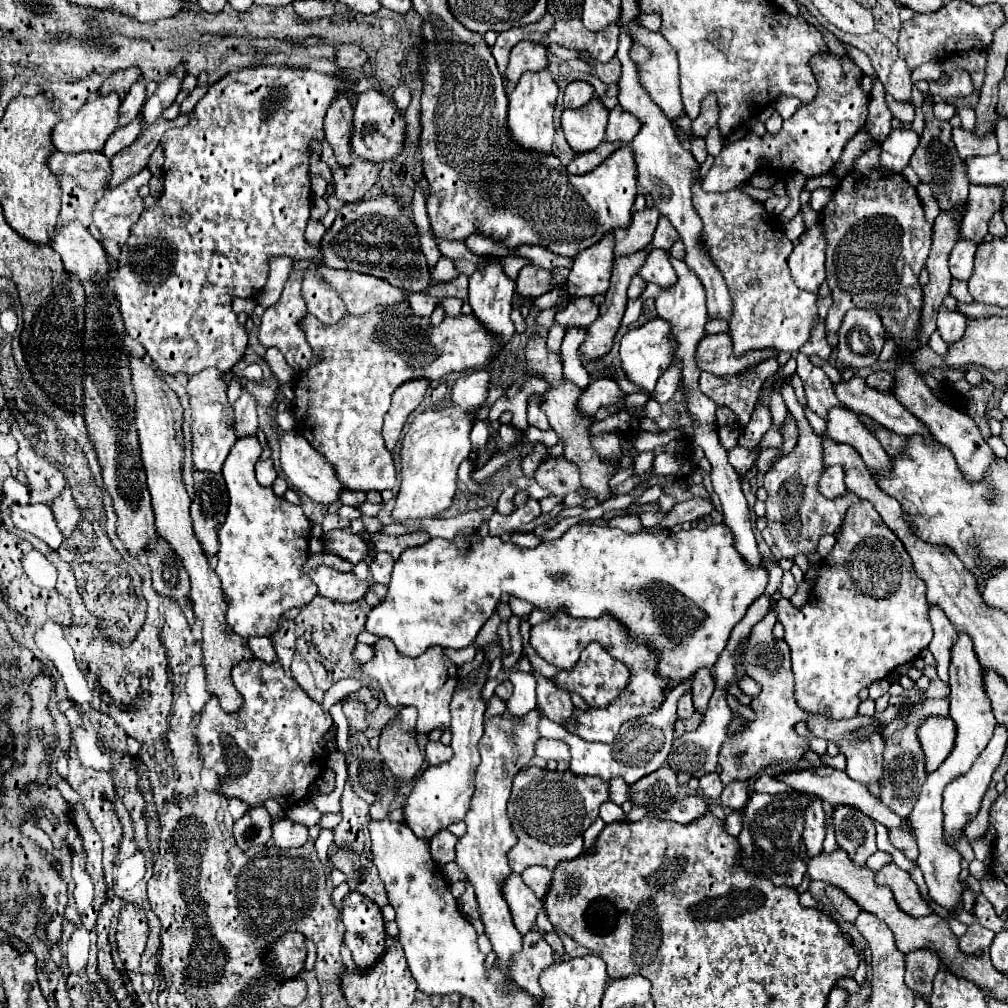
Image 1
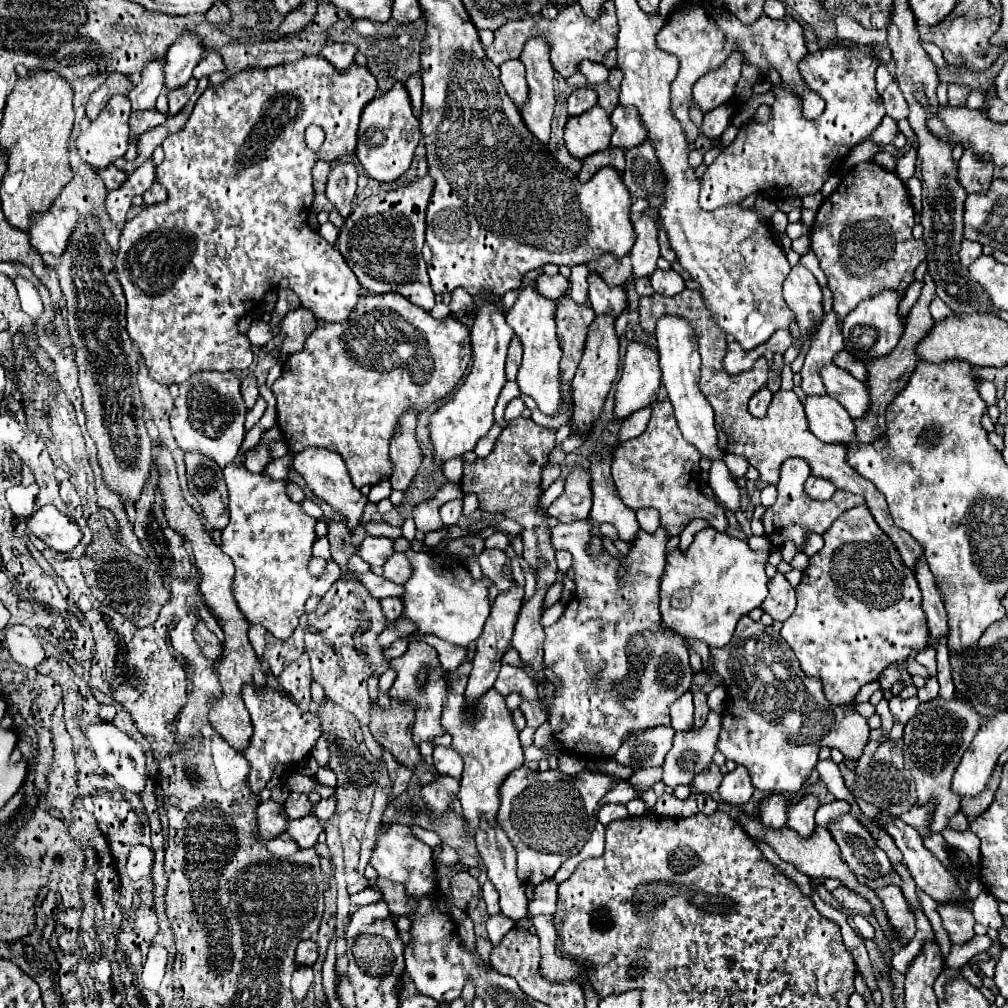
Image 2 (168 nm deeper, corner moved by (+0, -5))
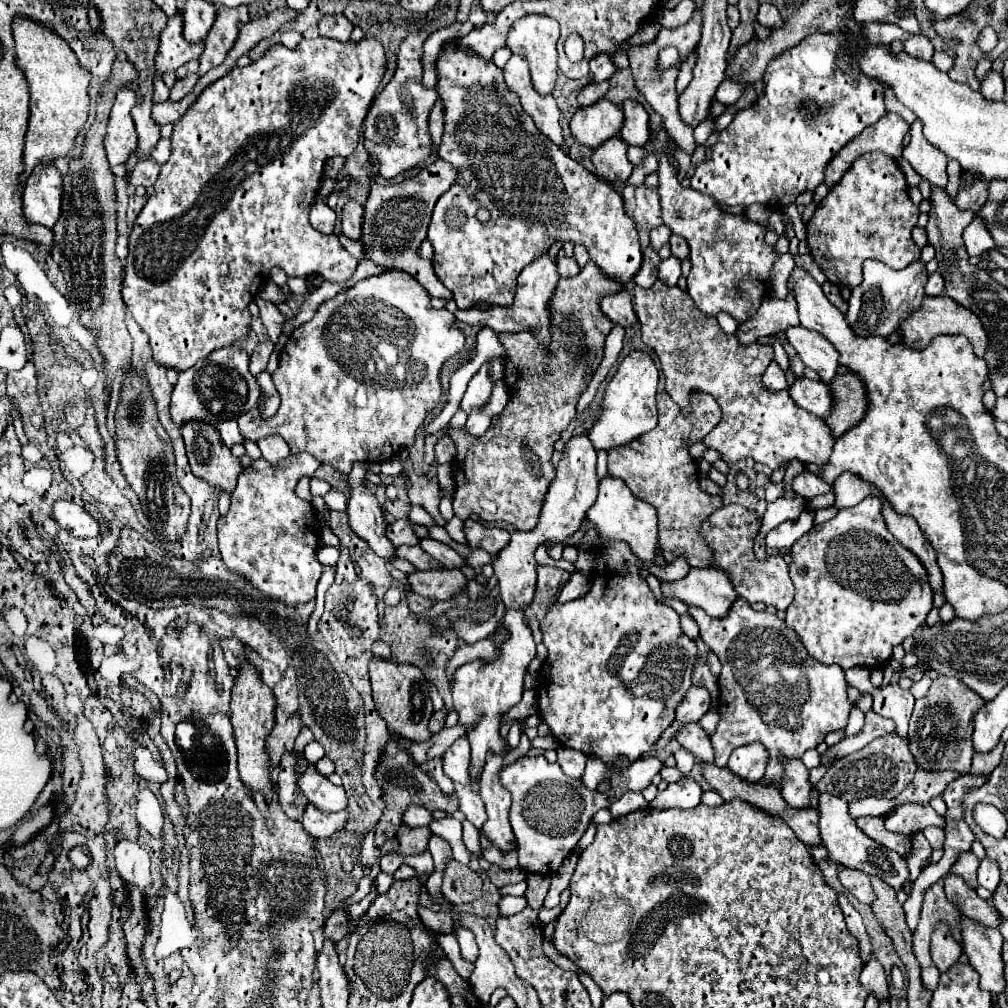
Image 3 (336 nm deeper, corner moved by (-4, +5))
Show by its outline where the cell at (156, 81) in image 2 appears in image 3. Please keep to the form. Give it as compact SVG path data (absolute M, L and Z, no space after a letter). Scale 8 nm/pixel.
M176 12L174 16L168 18L168 24L164 32L160 34L160 46L156 54L156 68L166 72L166 70L176 70L180 64L186 64L192 58L200 58L204 50L204 42L200 44L188 44L182 34L182 14Z

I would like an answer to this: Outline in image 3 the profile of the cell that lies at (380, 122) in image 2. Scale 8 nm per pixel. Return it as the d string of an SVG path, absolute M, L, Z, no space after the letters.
M410 32L398 50L398 68L386 88L372 102L364 120L364 146L368 154L380 160L380 176L386 180L404 174L406 170L422 164L432 154L432 138L428 132L428 114L434 106L438 92L422 84L422 44L428 32Z

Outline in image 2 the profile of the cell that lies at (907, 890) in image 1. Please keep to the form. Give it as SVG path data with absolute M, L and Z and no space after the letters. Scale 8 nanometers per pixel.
M884 886L884 888L876 888L874 892L884 902L884 910L888 914L892 928L898 932L900 942L906 944L908 940L912 940L912 936L916 934L916 918L908 908L902 890L898 886Z

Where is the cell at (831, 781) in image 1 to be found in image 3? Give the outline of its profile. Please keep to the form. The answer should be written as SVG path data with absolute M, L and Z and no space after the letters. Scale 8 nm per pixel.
M948 874L944 880L944 890L948 900L954 902L970 920L976 920L988 928L998 928L998 924L1002 922L1002 916L996 912L996 908L982 900L976 890L970 888L960 876Z

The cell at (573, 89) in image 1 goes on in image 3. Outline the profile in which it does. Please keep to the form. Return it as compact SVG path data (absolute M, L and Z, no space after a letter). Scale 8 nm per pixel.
M608 80L586 84L586 86L580 90L580 94L578 94L578 102L580 102L580 106L590 106L590 104L598 102L600 98L604 98L604 96L606 96L608 88L610 88Z

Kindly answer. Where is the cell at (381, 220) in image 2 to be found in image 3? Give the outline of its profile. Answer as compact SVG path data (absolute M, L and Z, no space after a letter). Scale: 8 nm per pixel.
M436 160L430 166L426 166L418 176L408 178L402 184L372 184L370 194L364 206L364 224L362 224L362 244L366 250L366 260L372 260L376 264L382 264L390 270L404 270L412 274L432 298L444 298L450 300L452 292L448 292L440 280L434 276L434 268L430 260L422 260L416 250L426 238L426 230L430 224L430 216L434 210L434 204L438 198L448 192L448 188L460 178L460 172L452 168L446 160Z

